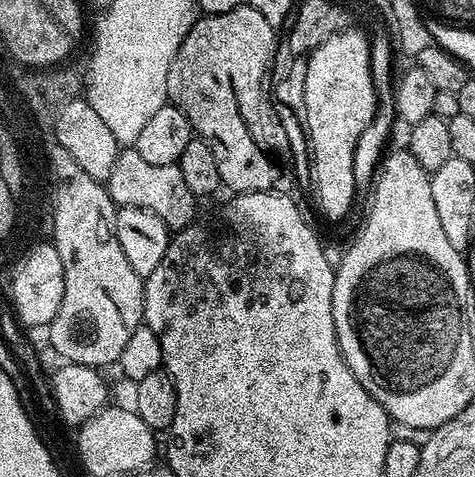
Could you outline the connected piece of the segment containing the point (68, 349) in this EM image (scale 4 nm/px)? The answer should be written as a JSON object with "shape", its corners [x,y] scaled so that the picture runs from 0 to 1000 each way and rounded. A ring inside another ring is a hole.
{"shape":[[[105,300],[99,310],[99,352],[116,361],[107,382],[112,472],[107,509],[124,524],[124,549],[133,549],[133,633],[124,658],[99,681],[103,721],[122,738],[131,757],[149,763],[179,763],[183,769],[219,774],[219,763],[244,765],[259,725],[267,725],[276,700],[301,677],[305,658],[305,591],[284,574],[259,532],[238,480],[242,430],[229,411],[229,396],[215,379],[192,373],[133,314],[133,306]]]}

